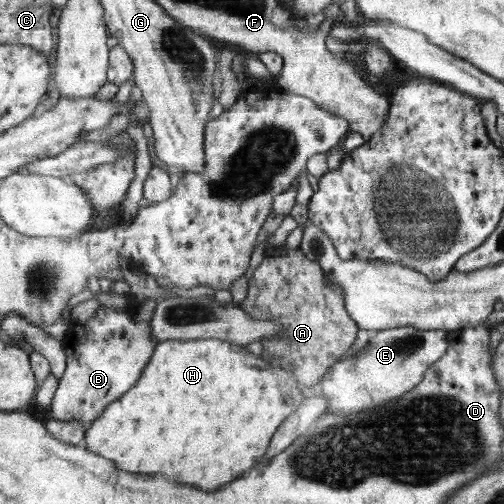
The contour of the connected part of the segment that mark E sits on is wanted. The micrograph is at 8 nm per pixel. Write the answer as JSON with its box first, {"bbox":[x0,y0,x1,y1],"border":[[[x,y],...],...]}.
{"bbox":[312,326,448,415],"border":[[[411,326],[371,333],[362,349],[337,361],[322,381],[312,386],[316,395],[328,400],[325,415],[363,413],[399,399],[413,389],[427,368],[446,352],[448,338],[448,332],[443,329],[419,330]]]}

